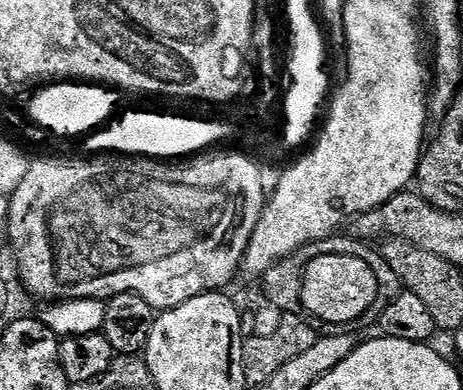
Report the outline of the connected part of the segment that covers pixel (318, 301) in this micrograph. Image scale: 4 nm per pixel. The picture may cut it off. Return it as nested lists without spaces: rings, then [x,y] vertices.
[[[320,255],[312,259],[305,267],[301,305],[304,311],[333,326],[349,326],[349,324],[365,315],[380,297],[378,278],[371,262],[361,259],[360,255]]]

